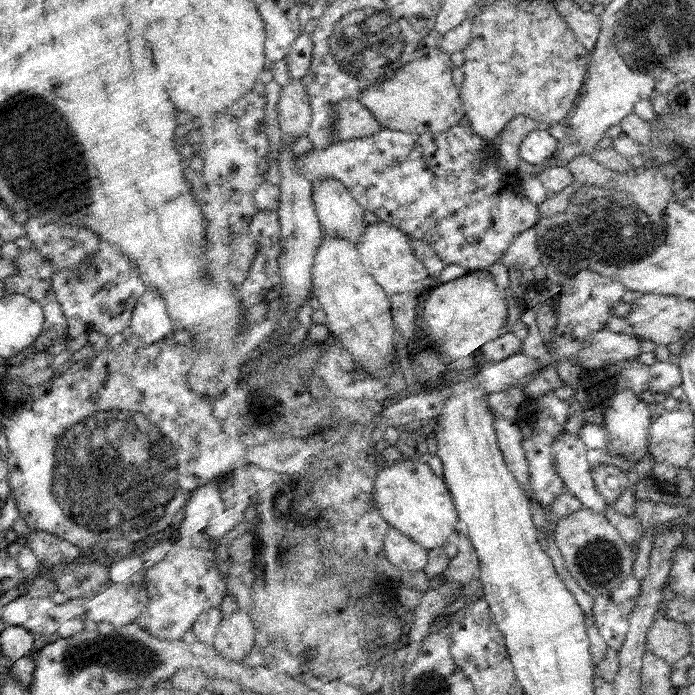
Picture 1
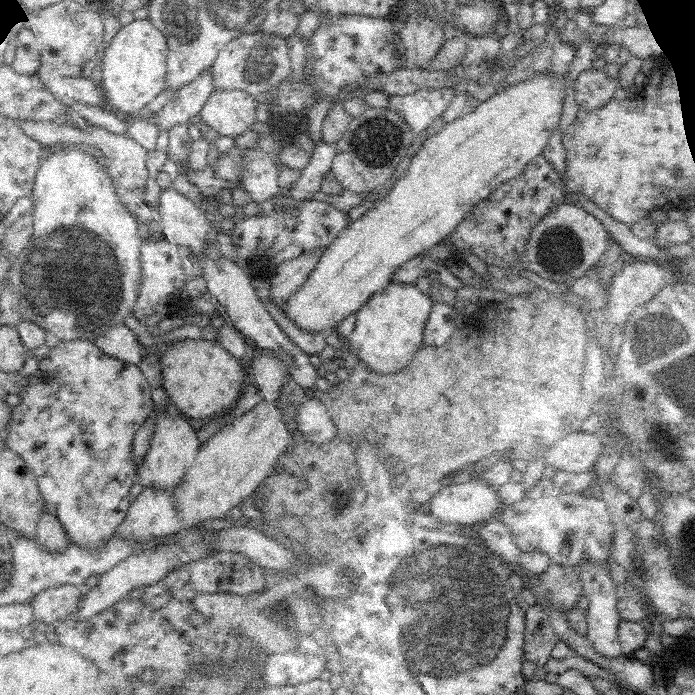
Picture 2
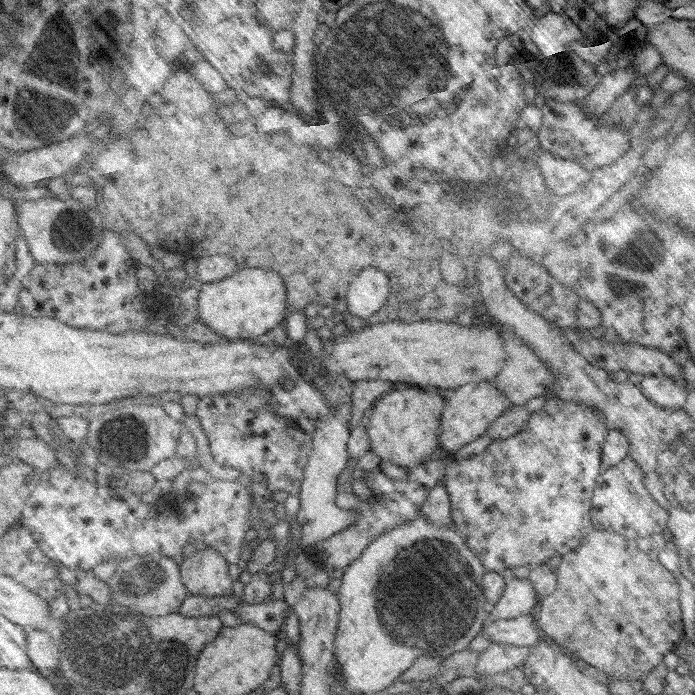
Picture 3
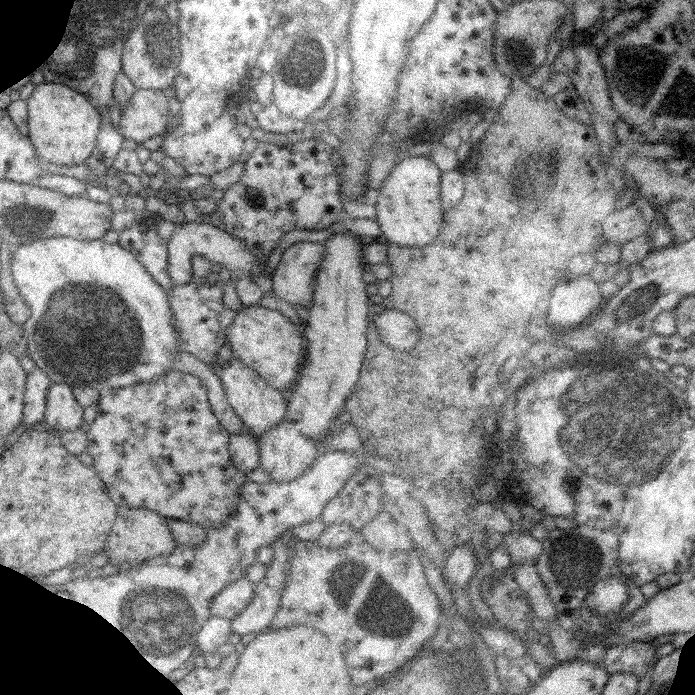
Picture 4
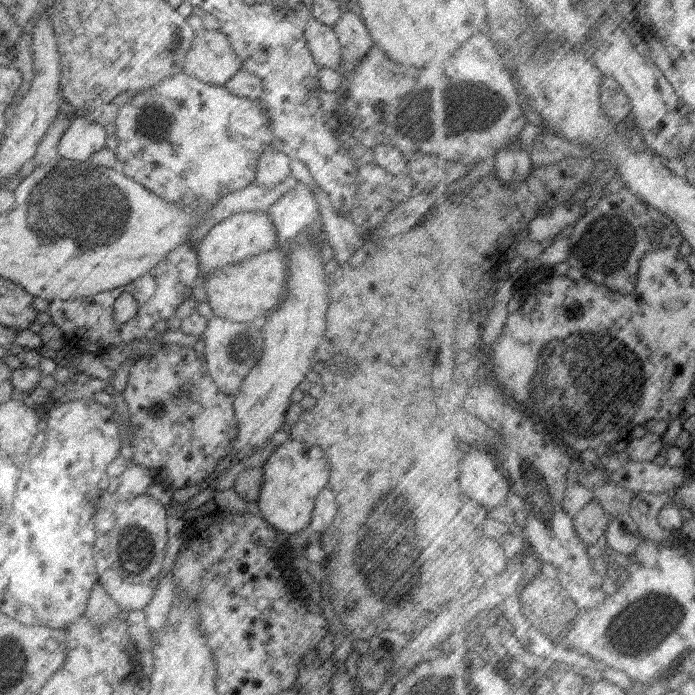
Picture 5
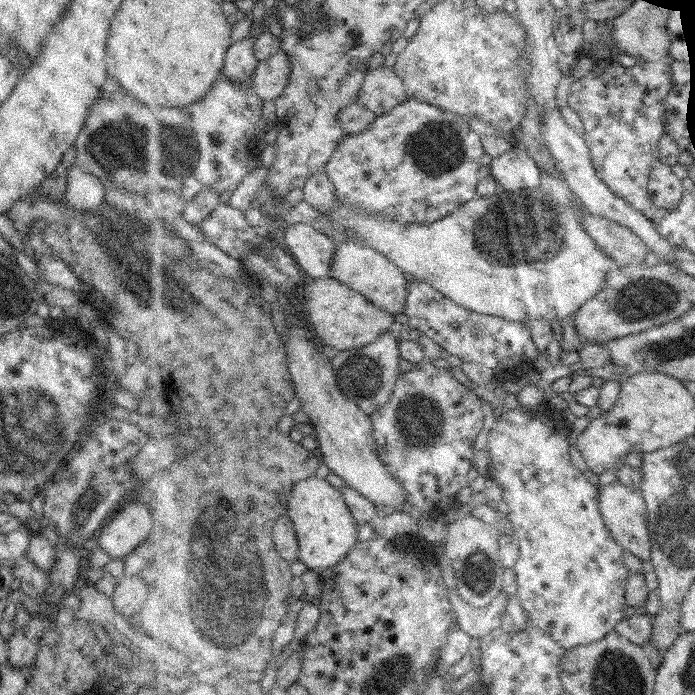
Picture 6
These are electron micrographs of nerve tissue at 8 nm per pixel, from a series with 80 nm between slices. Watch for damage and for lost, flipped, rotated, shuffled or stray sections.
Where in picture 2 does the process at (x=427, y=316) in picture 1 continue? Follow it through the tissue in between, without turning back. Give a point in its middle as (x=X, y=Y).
(x=201, y=378)

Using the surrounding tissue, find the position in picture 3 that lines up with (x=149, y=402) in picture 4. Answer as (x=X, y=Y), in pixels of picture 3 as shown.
(x=487, y=521)

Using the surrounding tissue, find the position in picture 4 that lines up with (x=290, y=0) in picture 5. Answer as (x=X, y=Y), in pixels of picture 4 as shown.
(x=176, y=623)

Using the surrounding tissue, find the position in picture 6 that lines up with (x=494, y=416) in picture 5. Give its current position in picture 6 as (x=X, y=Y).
(x=113, y=460)

